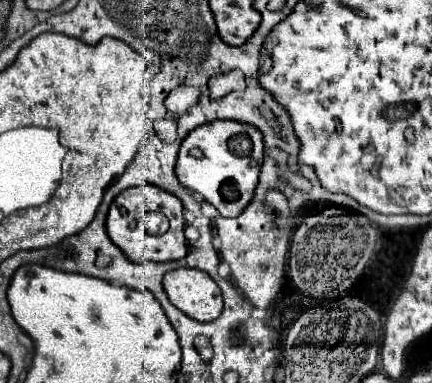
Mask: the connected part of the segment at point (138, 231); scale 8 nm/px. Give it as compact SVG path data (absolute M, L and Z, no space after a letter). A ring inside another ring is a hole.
M139 185L121 191L119 197L113 199L109 217L107 217L107 235L111 241L131 259L131 261L173 261L187 255L187 239L183 235L185 219L183 219L183 205L181 201L171 195L169 191L163 191L155 185ZM145 211L161 211L169 219L169 231L165 235L149 235L145 227L139 227L141 215Z

